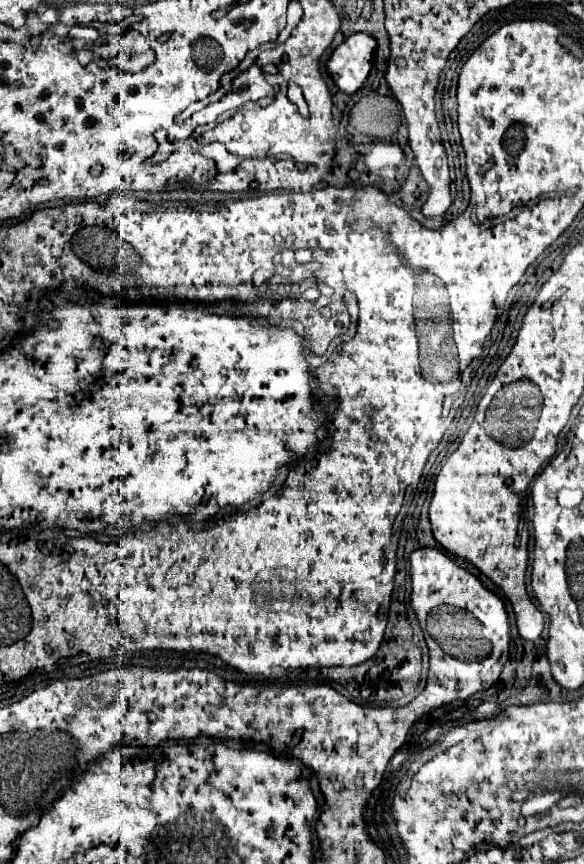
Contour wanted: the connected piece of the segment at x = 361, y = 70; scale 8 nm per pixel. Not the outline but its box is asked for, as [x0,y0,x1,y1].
[327,33,377,95]

